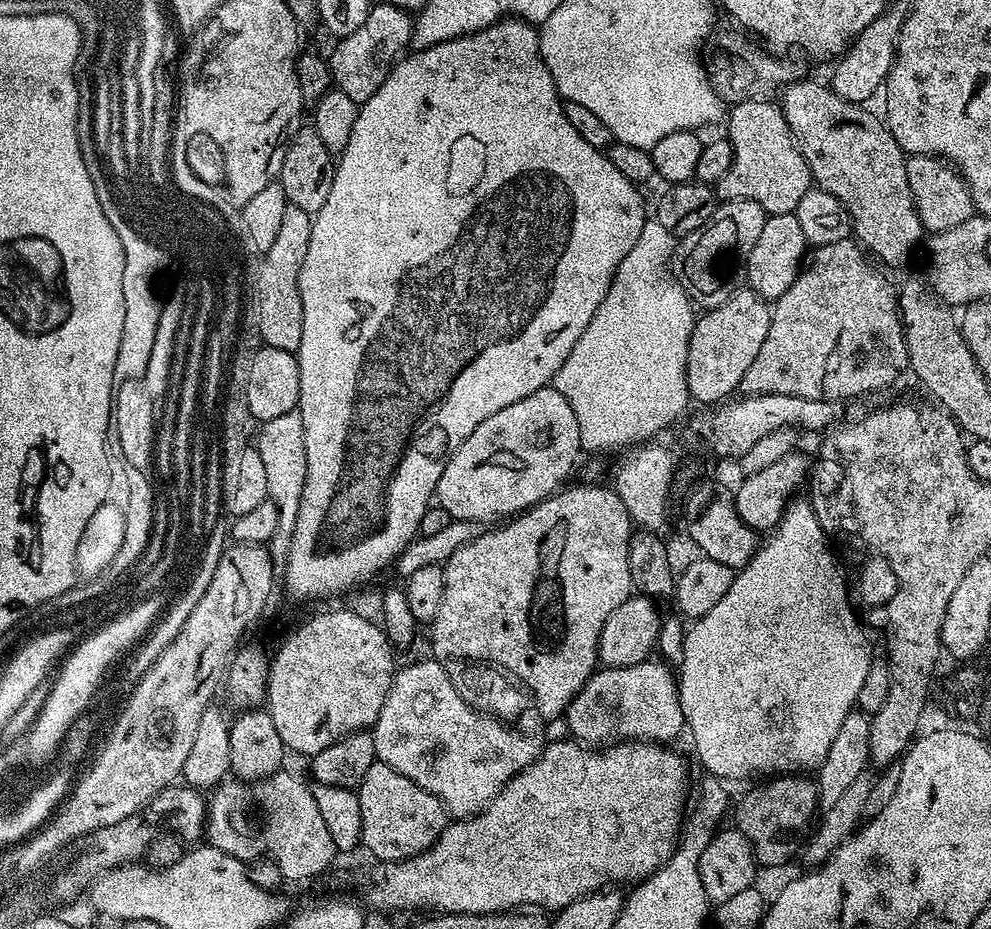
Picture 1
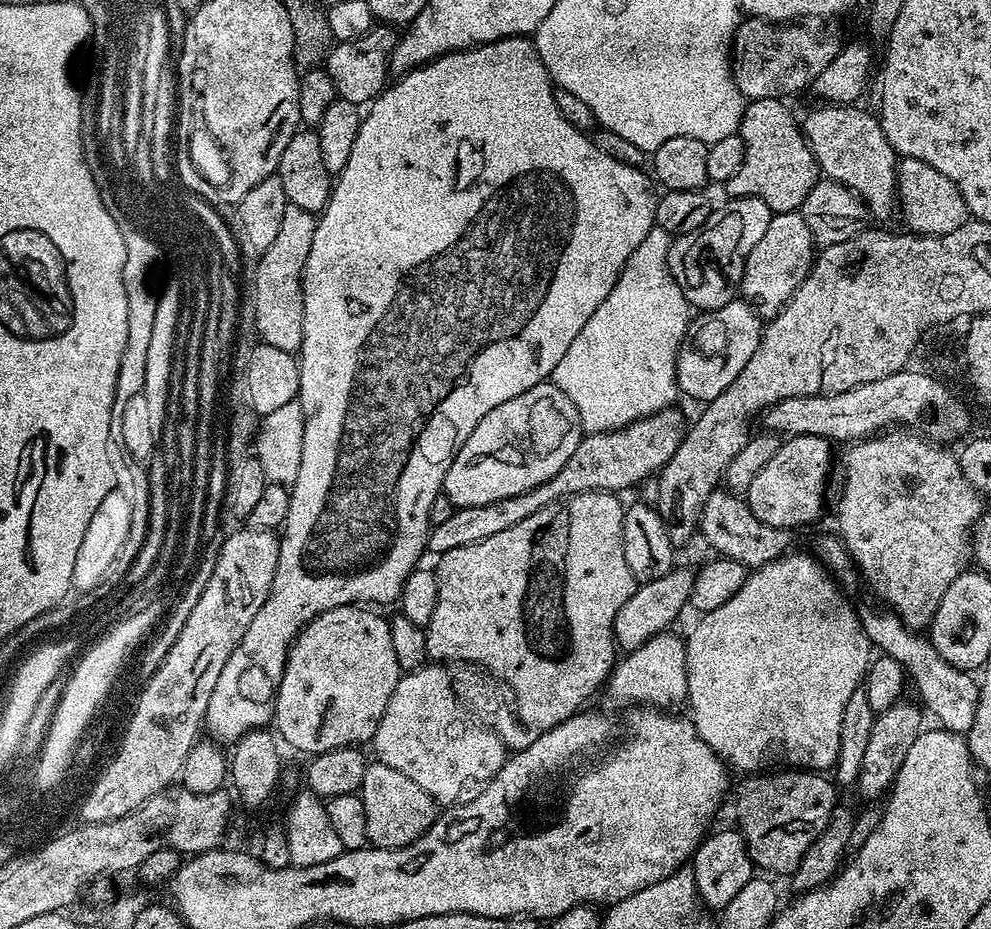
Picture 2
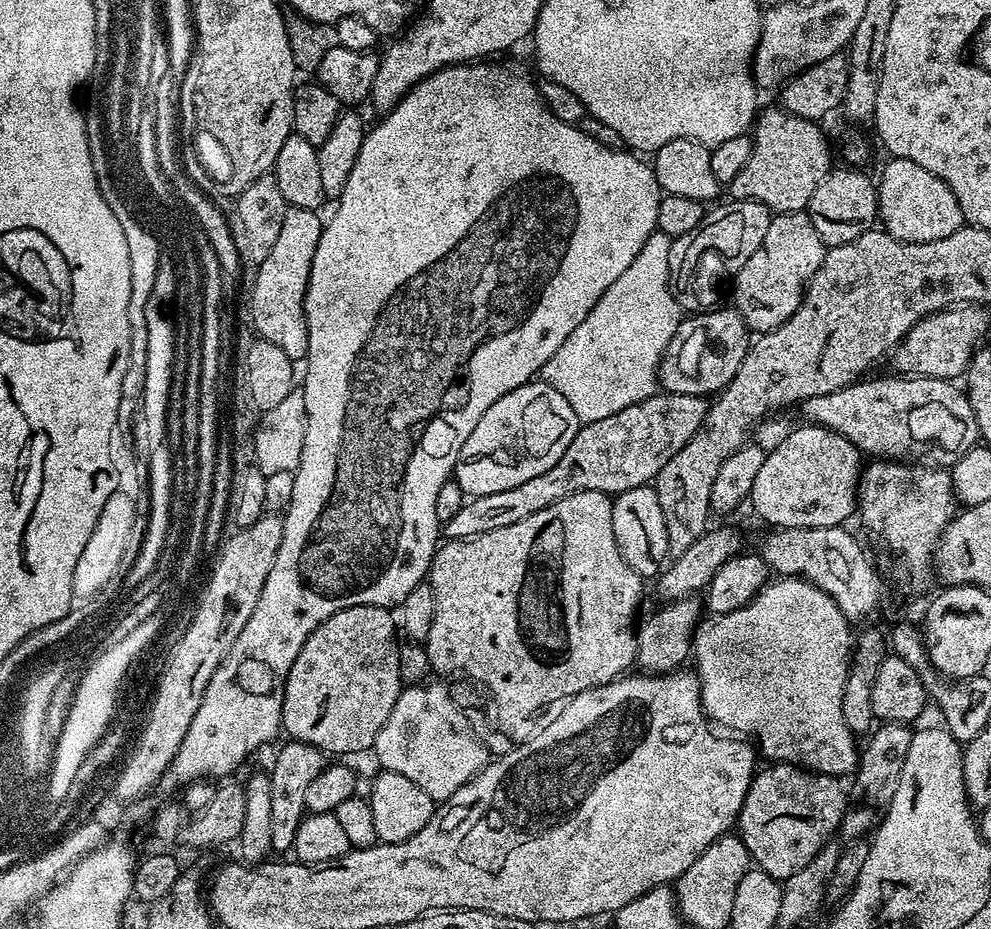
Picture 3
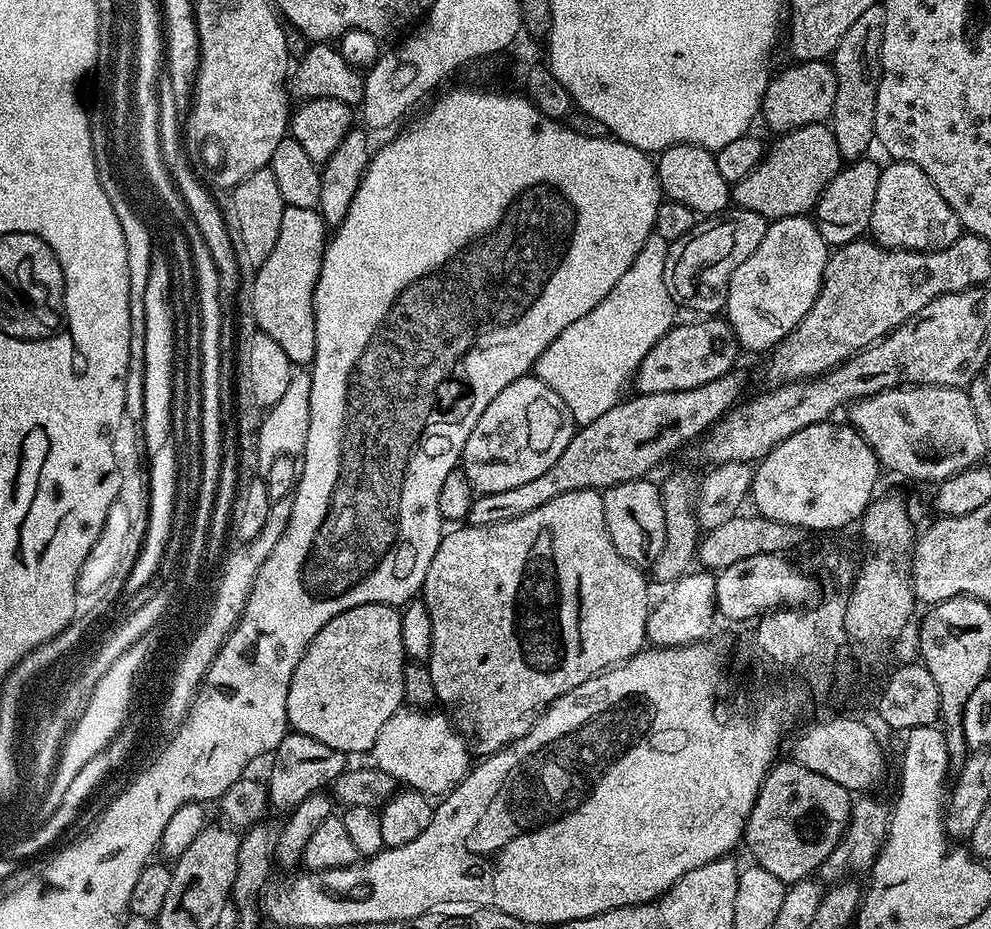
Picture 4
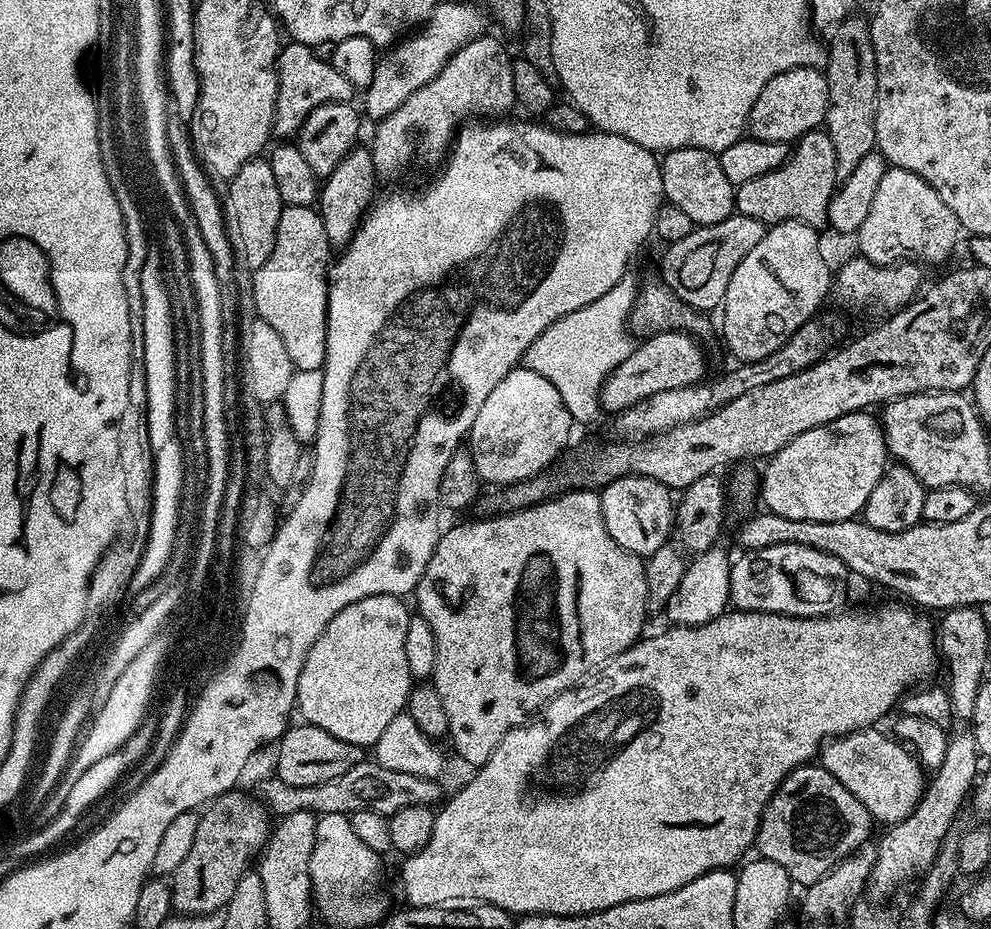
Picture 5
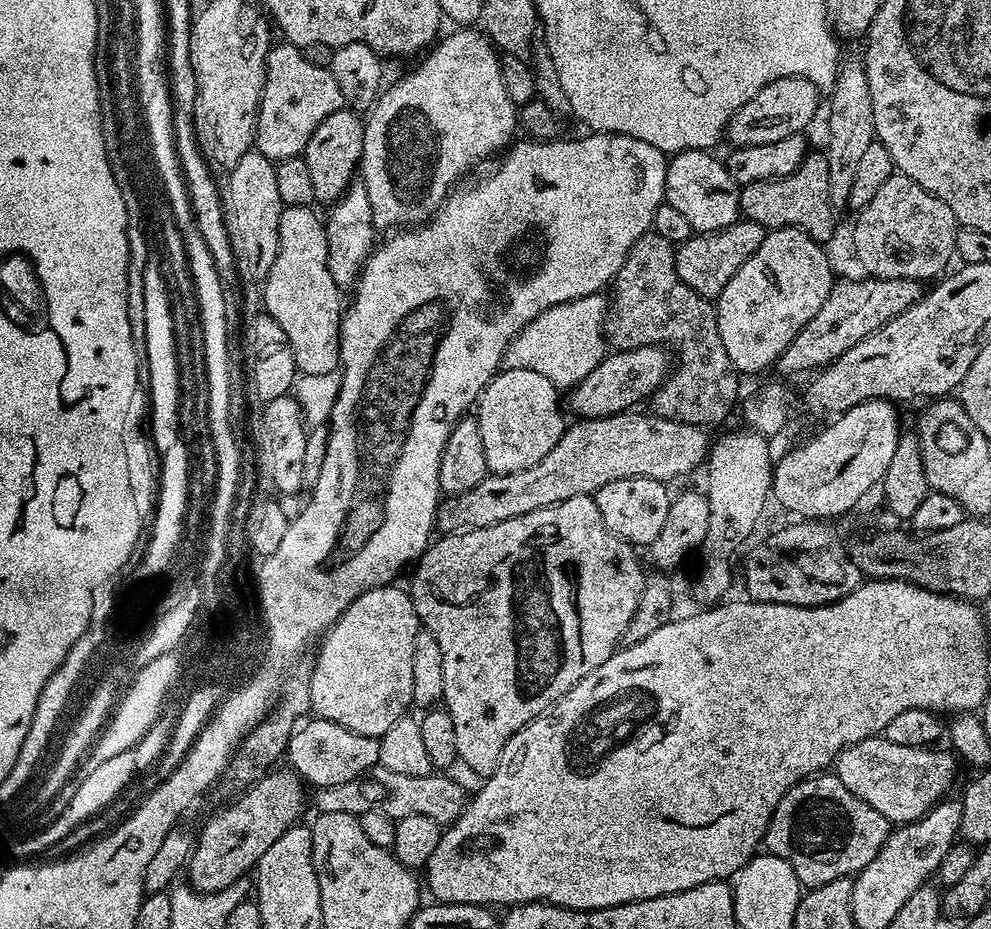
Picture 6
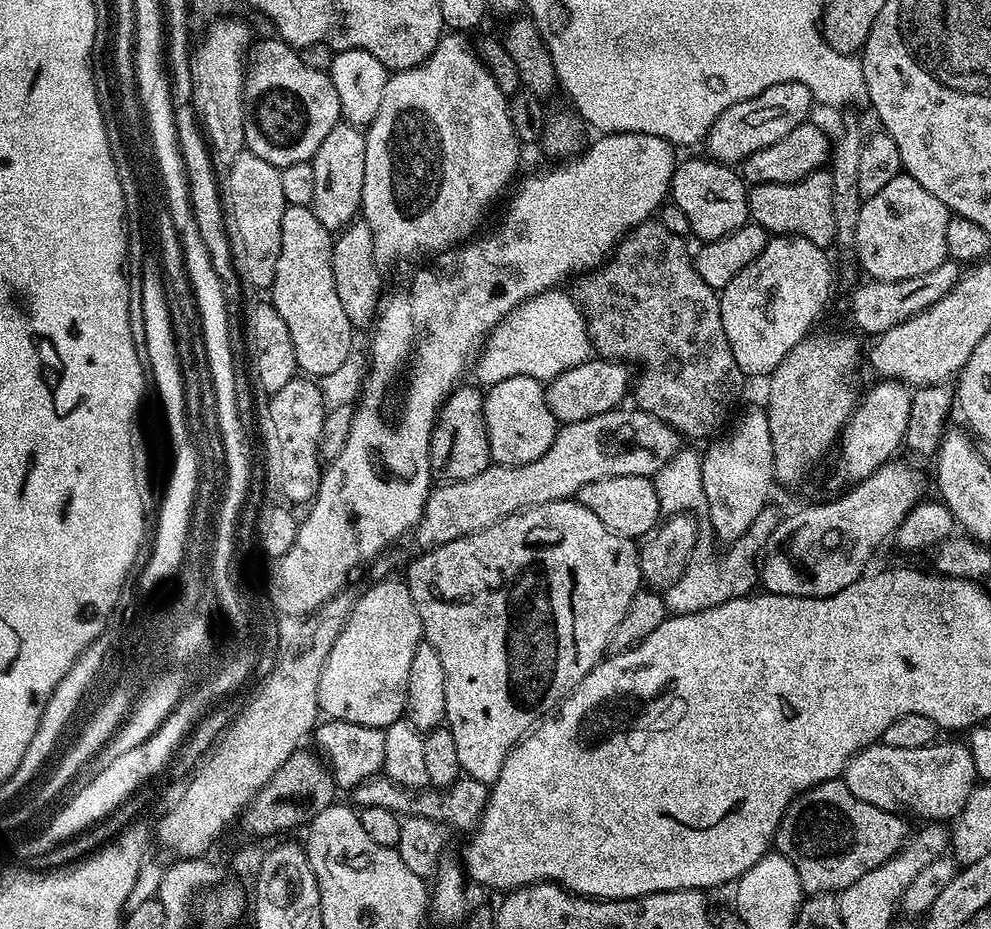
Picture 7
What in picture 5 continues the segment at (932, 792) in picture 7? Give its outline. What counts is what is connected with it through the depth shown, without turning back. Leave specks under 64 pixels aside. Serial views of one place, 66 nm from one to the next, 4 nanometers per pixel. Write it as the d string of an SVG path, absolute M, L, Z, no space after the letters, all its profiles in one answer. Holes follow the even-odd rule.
M861 730L858 732L847 732L844 736L838 736L834 740L827 741L818 760L826 771L834 774L862 806L872 816L873 821L884 823L884 826L891 826L902 822L918 806L918 802L924 797L926 787L926 772L919 760L903 743L897 742L891 735L883 736L877 730Z

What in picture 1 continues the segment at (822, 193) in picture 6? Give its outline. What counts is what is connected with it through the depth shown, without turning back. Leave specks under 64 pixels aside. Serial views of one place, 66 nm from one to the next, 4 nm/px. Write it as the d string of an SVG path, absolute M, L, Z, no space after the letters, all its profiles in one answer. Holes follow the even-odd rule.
M772 98L743 100L731 105L727 120L726 138L732 147L732 161L730 170L714 185L717 197L721 201L758 202L768 216L795 212L798 202L802 202L802 194L813 187L814 181L791 136L781 105Z

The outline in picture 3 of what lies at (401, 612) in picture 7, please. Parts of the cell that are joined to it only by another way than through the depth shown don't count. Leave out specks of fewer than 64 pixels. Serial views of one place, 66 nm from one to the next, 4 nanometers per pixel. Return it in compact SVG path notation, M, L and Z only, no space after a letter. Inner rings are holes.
M350 606L322 622L306 638L302 650L298 650L298 658L294 658L294 666L290 666L290 674L286 678L284 687L284 701L282 702L282 728L285 733L293 740L300 740L303 744L309 744L320 749L325 754L331 752L364 752L373 747L376 743L378 730L390 718L390 710L394 710L394 702L398 702L402 691L399 678L399 652L401 645L396 642L398 637L398 620L395 615L387 608L378 606Z

